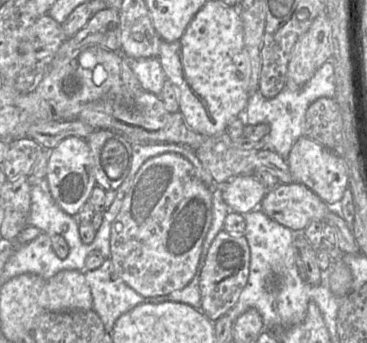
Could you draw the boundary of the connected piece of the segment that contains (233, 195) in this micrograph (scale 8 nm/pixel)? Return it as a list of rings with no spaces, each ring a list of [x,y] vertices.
[[[251,174],[238,175],[221,186],[222,199],[230,211],[246,214],[257,209],[268,192]]]

